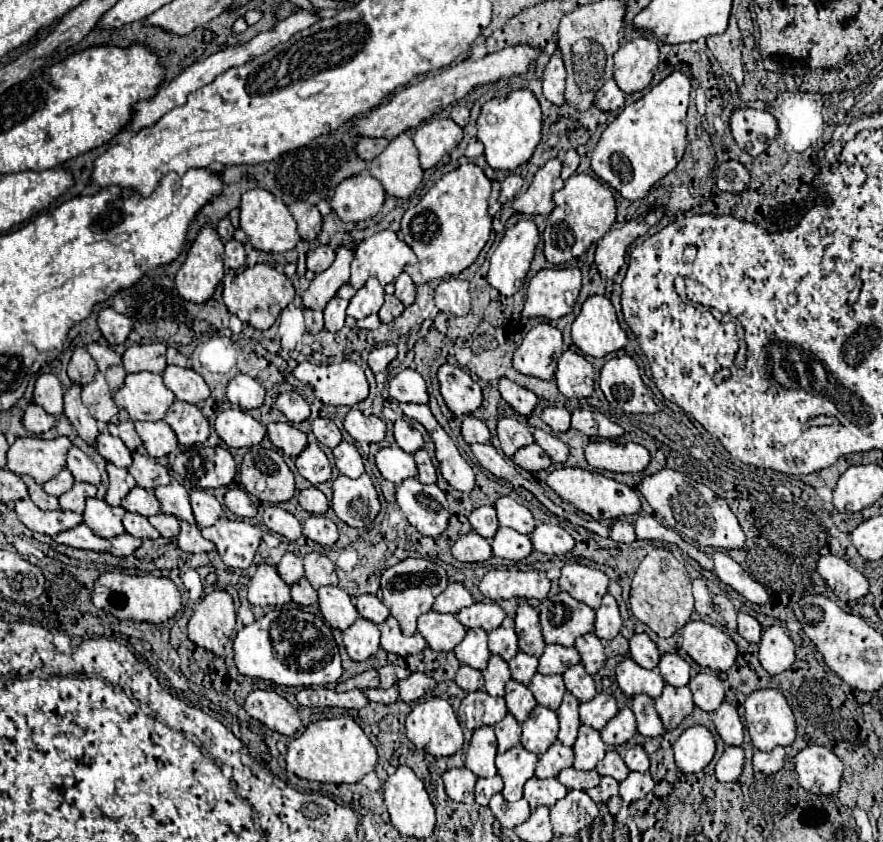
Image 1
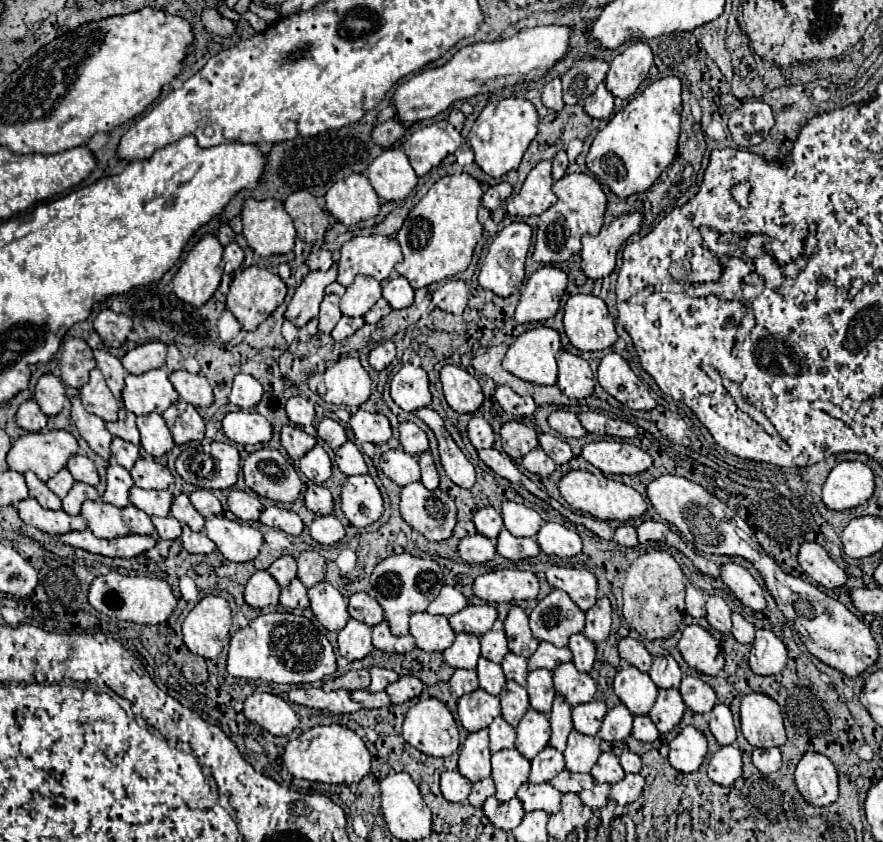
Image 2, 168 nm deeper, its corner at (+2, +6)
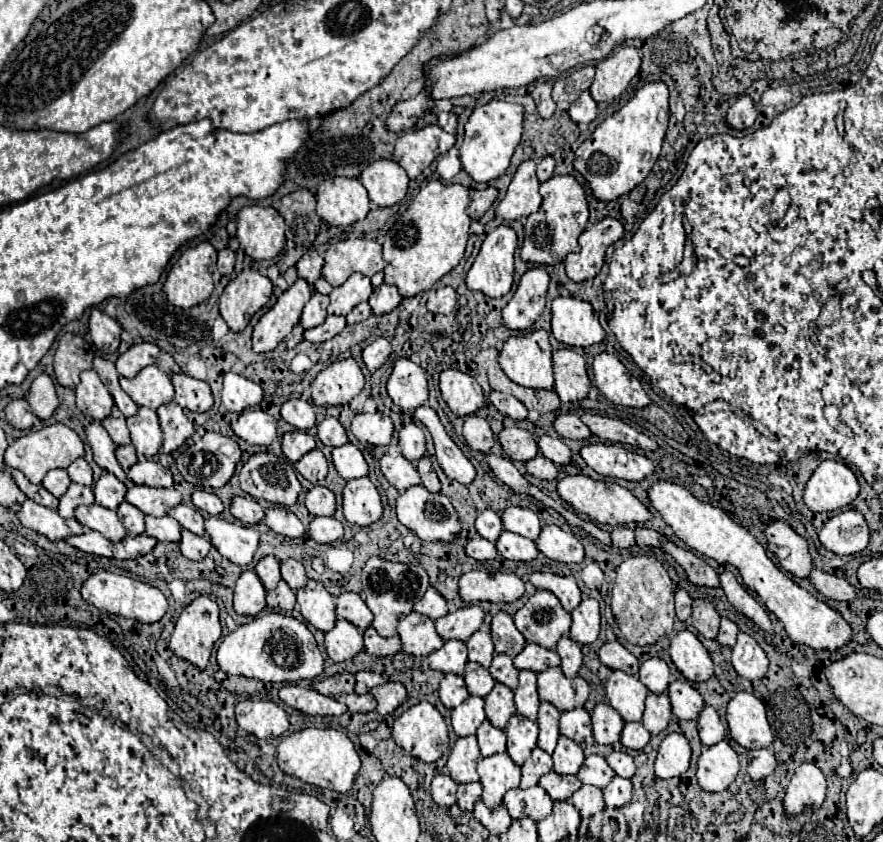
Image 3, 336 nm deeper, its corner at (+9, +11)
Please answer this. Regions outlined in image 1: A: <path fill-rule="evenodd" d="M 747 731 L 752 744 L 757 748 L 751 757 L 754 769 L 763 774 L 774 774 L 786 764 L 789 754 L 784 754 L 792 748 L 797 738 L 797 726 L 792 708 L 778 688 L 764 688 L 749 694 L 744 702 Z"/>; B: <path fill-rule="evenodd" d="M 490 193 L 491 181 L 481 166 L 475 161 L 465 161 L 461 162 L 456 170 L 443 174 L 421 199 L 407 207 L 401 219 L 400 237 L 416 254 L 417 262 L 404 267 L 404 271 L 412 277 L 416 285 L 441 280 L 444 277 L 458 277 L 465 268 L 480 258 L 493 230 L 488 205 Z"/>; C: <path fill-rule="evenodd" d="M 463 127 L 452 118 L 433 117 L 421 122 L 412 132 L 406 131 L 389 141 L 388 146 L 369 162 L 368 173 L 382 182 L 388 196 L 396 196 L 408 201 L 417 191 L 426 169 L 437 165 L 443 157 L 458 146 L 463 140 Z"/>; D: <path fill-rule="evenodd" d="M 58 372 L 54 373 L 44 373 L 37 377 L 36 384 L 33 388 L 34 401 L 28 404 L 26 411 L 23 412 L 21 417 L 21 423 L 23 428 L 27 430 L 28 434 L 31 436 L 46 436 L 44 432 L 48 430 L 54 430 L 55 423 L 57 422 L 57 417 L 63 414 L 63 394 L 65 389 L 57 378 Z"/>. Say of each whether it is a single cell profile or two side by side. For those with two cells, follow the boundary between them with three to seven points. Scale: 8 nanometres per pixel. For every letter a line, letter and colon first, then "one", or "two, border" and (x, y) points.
A: two, border (787, 748), (782, 745), (776, 745), (768, 750), (757, 749)
B: one
C: two, border (412, 132), (410, 136), (418, 152), (419, 164), (424, 170)
D: two, border (33, 401), (45, 409), (56, 417)

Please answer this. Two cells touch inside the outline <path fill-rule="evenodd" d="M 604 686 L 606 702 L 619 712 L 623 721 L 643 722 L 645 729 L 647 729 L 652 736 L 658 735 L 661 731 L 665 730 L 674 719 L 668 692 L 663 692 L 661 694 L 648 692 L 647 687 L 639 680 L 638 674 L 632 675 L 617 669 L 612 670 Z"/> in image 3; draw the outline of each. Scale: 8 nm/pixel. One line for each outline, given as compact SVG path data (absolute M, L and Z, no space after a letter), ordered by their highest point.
M612 670L604 686L606 702L619 712L623 721L642 722L648 690L639 680L638 674Z
M647 692L642 722L650 735L658 735L670 725L673 719L674 714L668 692L661 694Z

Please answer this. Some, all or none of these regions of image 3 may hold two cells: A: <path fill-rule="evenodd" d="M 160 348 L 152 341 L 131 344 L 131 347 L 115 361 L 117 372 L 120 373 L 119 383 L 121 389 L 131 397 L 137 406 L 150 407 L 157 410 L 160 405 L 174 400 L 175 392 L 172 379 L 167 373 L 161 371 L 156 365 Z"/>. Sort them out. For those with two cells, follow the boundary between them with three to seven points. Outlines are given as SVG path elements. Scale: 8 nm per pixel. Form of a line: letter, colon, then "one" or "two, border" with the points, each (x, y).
A: two, border (155, 364), (144, 366), (133, 376), (120, 376)

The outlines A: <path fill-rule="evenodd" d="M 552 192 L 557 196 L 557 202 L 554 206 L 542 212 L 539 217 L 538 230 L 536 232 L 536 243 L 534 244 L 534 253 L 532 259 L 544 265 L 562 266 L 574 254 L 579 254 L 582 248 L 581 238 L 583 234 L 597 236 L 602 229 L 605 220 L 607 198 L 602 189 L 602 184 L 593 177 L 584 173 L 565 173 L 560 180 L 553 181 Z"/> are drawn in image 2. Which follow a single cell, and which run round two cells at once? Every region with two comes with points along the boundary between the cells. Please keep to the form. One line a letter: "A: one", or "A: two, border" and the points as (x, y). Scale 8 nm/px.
A: one

